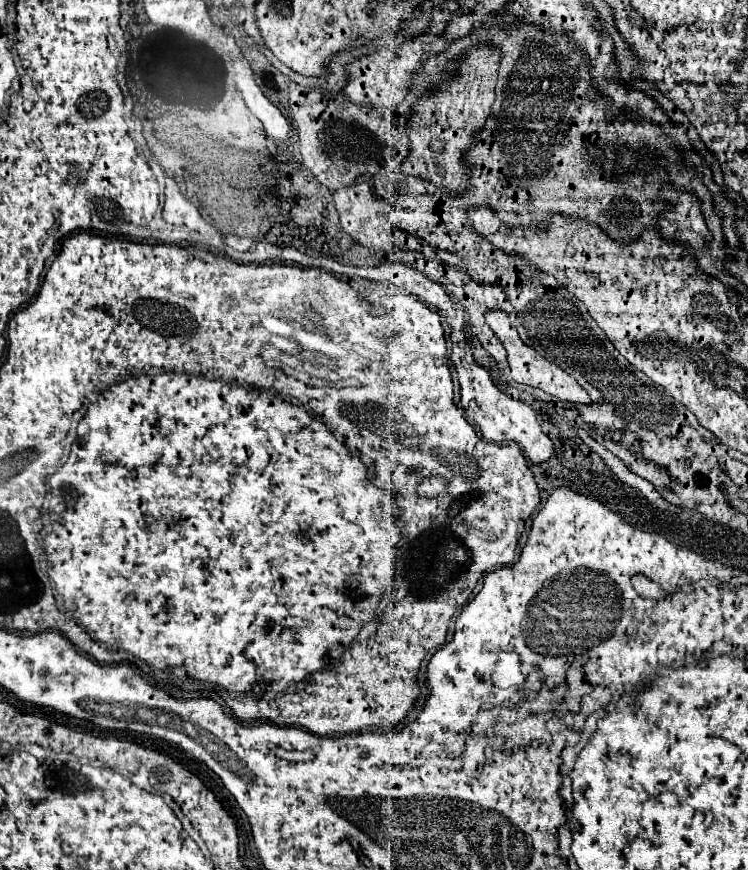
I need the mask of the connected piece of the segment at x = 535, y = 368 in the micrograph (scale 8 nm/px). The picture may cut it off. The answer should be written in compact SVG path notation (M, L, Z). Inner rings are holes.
M487 311L487 313L485 313L485 319L487 319L487 325L493 329L493 333L501 339L503 347L507 349L511 375L513 375L513 379L515 379L517 383L531 385L531 387L539 387L539 389L543 389L545 393L549 393L549 395L553 395L553 397L557 397L557 399L569 401L569 403L591 405L591 397L585 393L585 389L583 389L569 373L565 373L563 369L559 369L559 365L555 365L553 361L547 361L545 357L541 357L535 349L527 347L527 345L519 339L517 329L511 325L507 313L503 313L503 311Z

